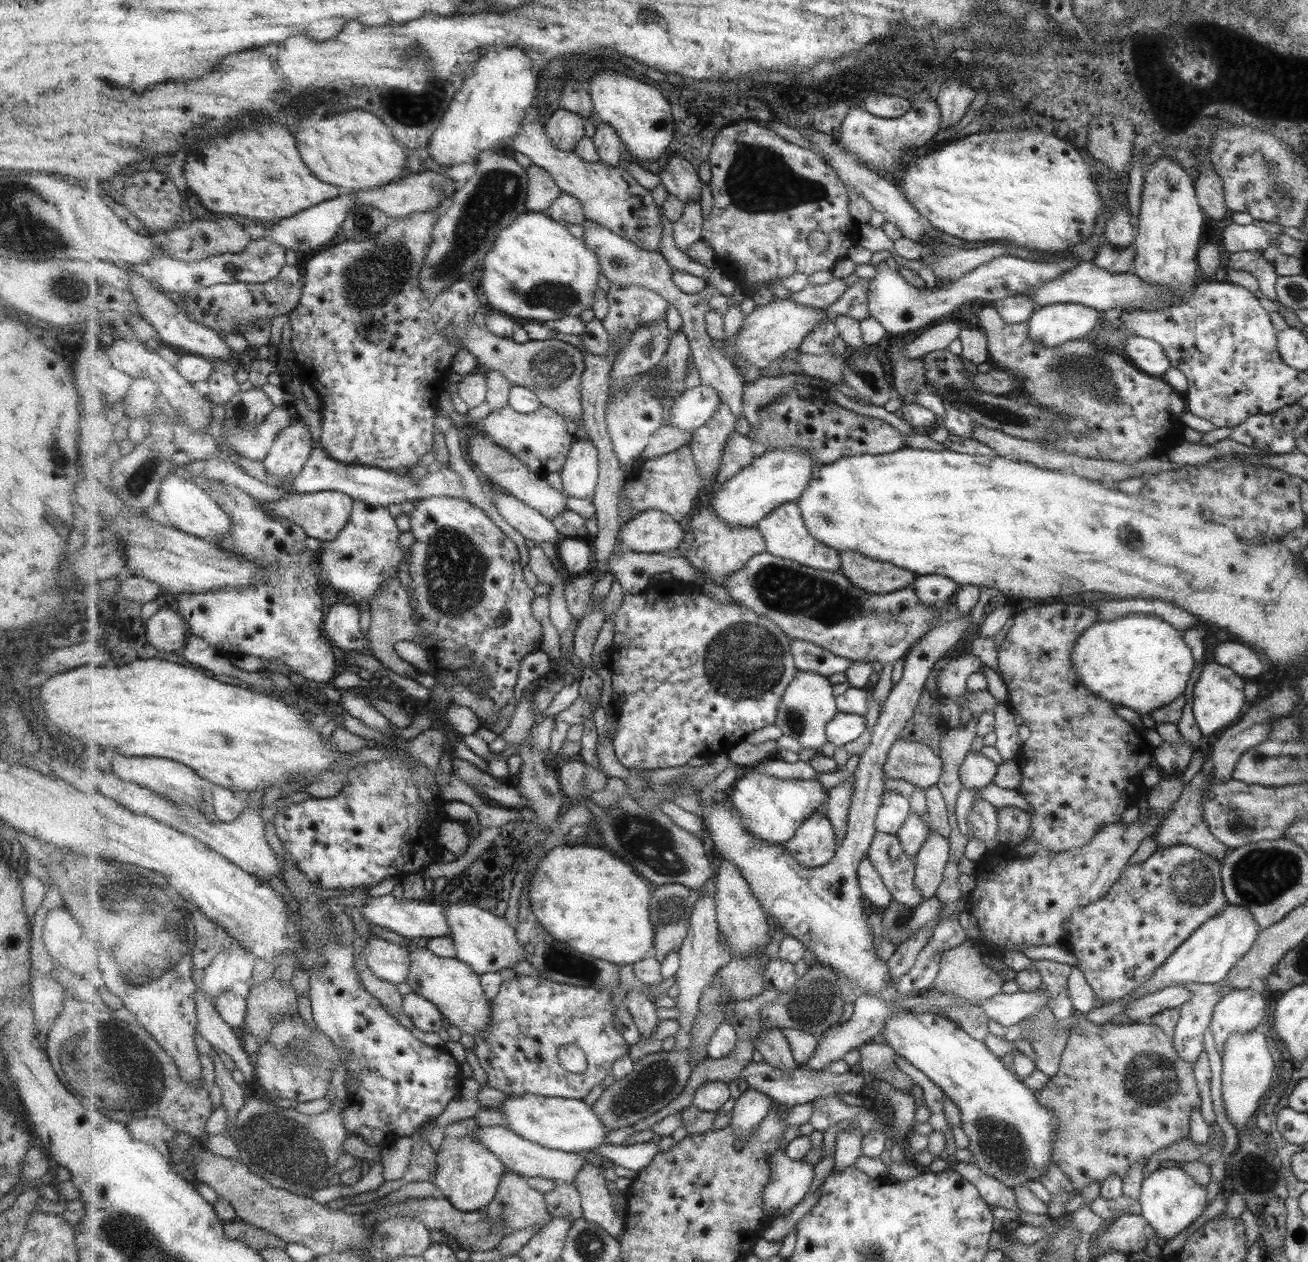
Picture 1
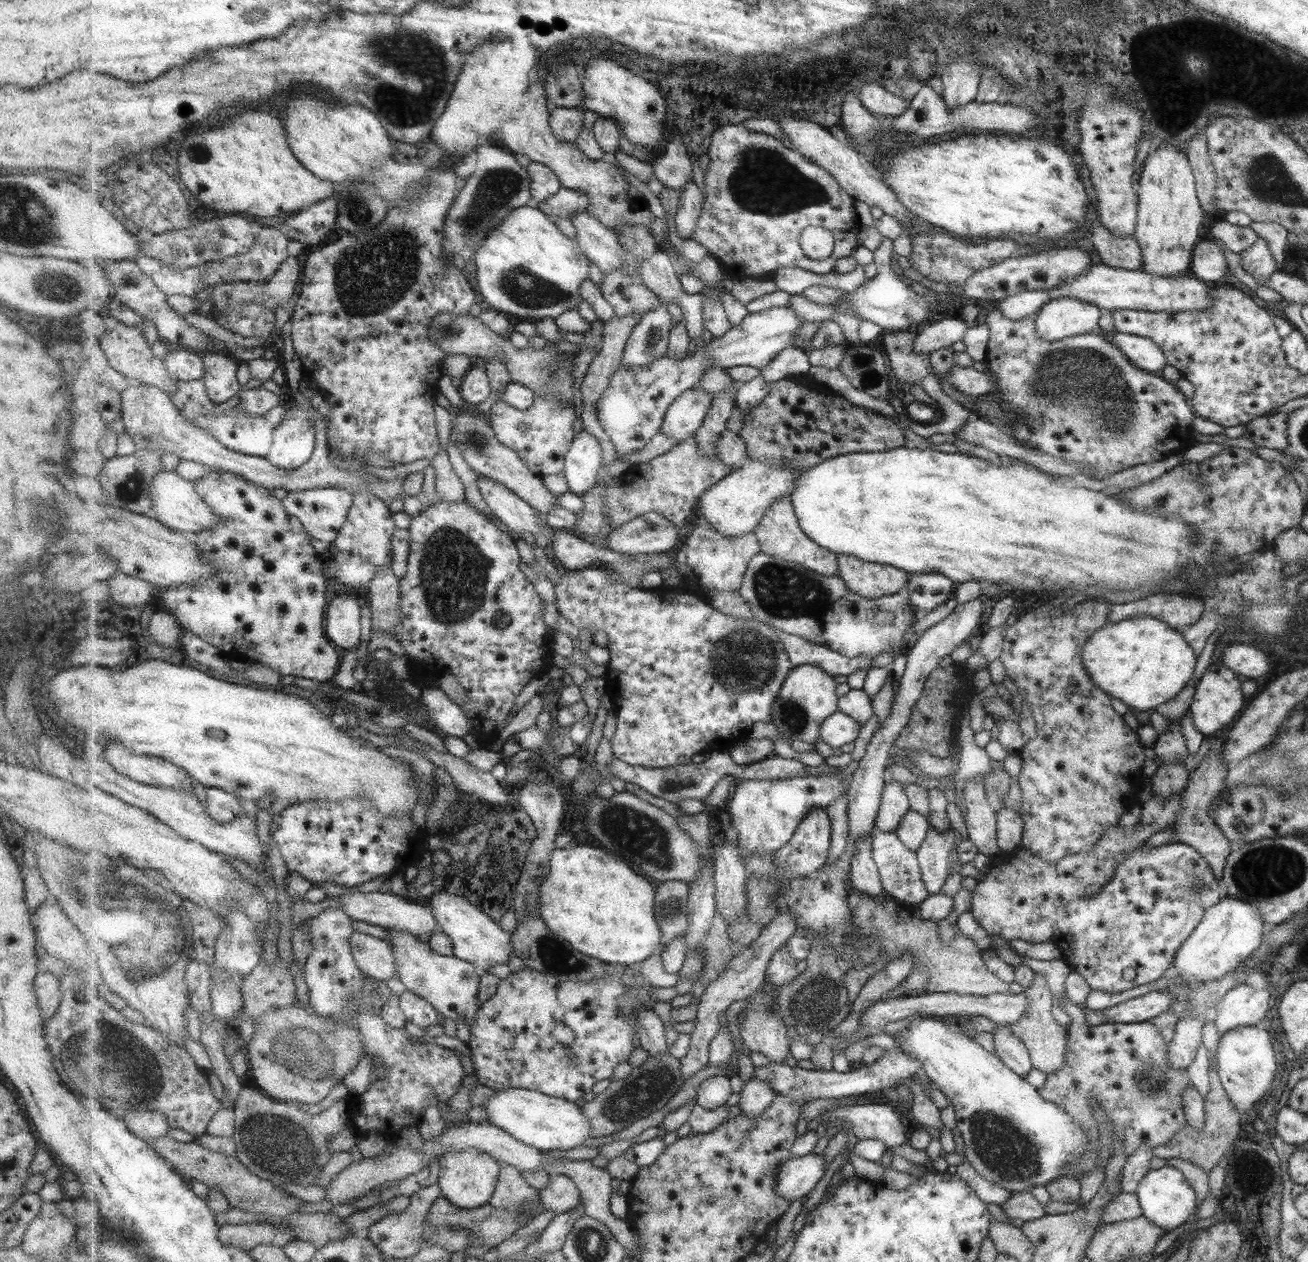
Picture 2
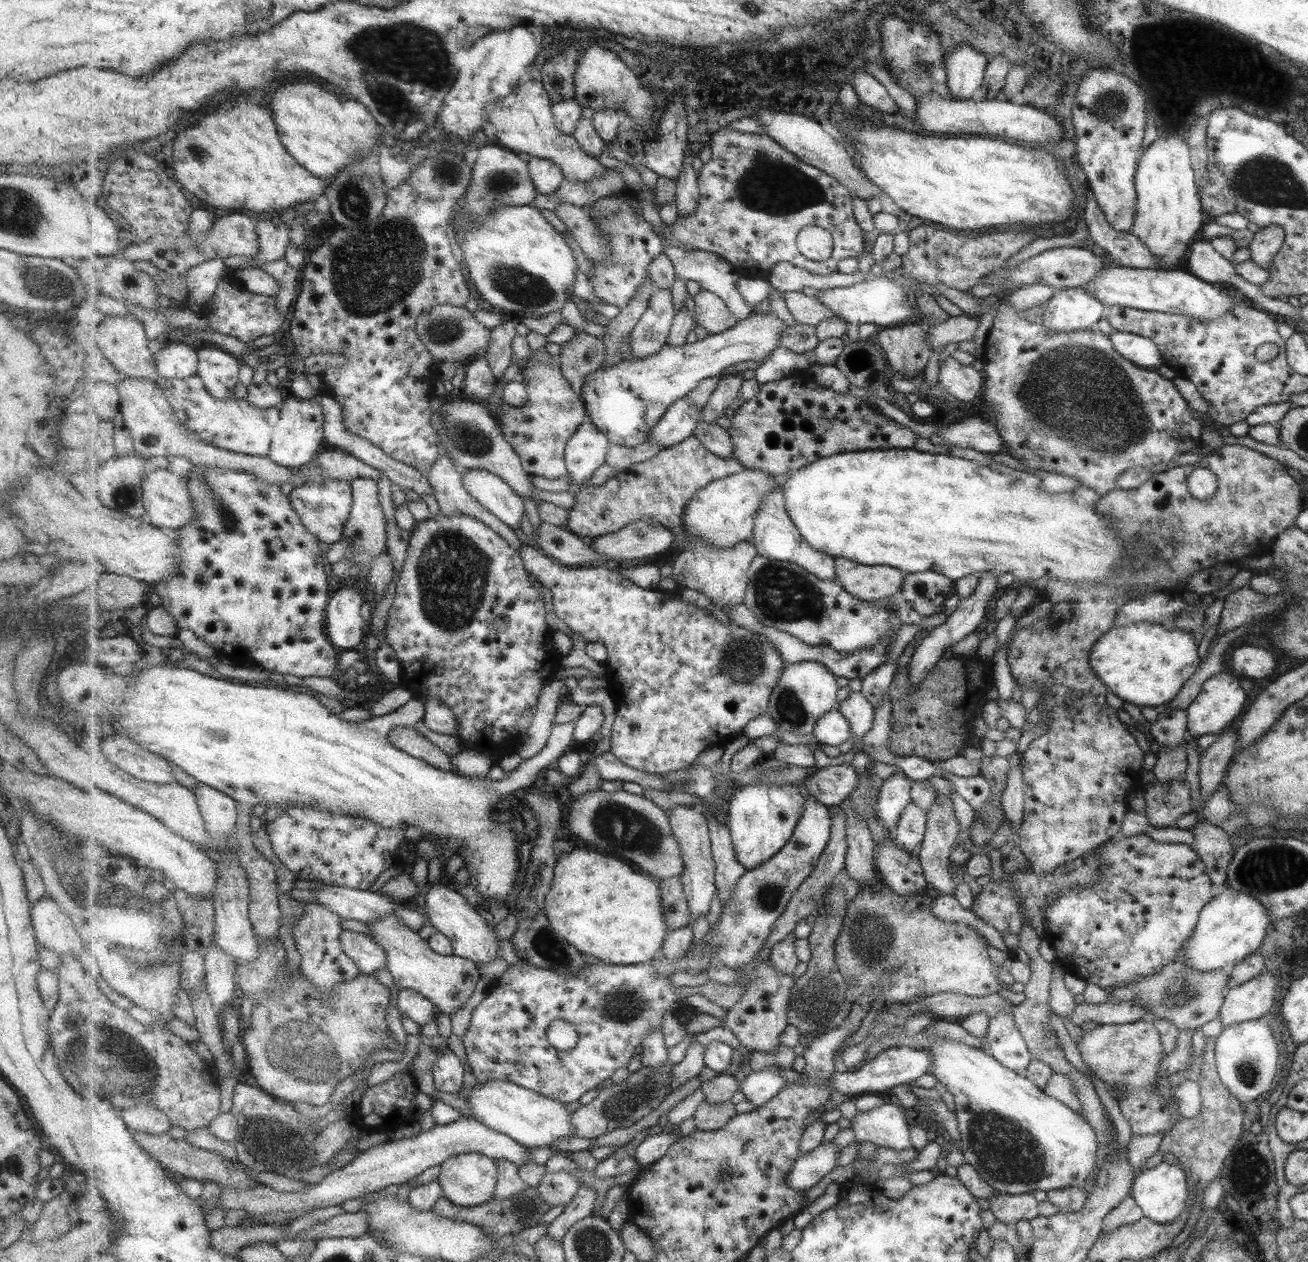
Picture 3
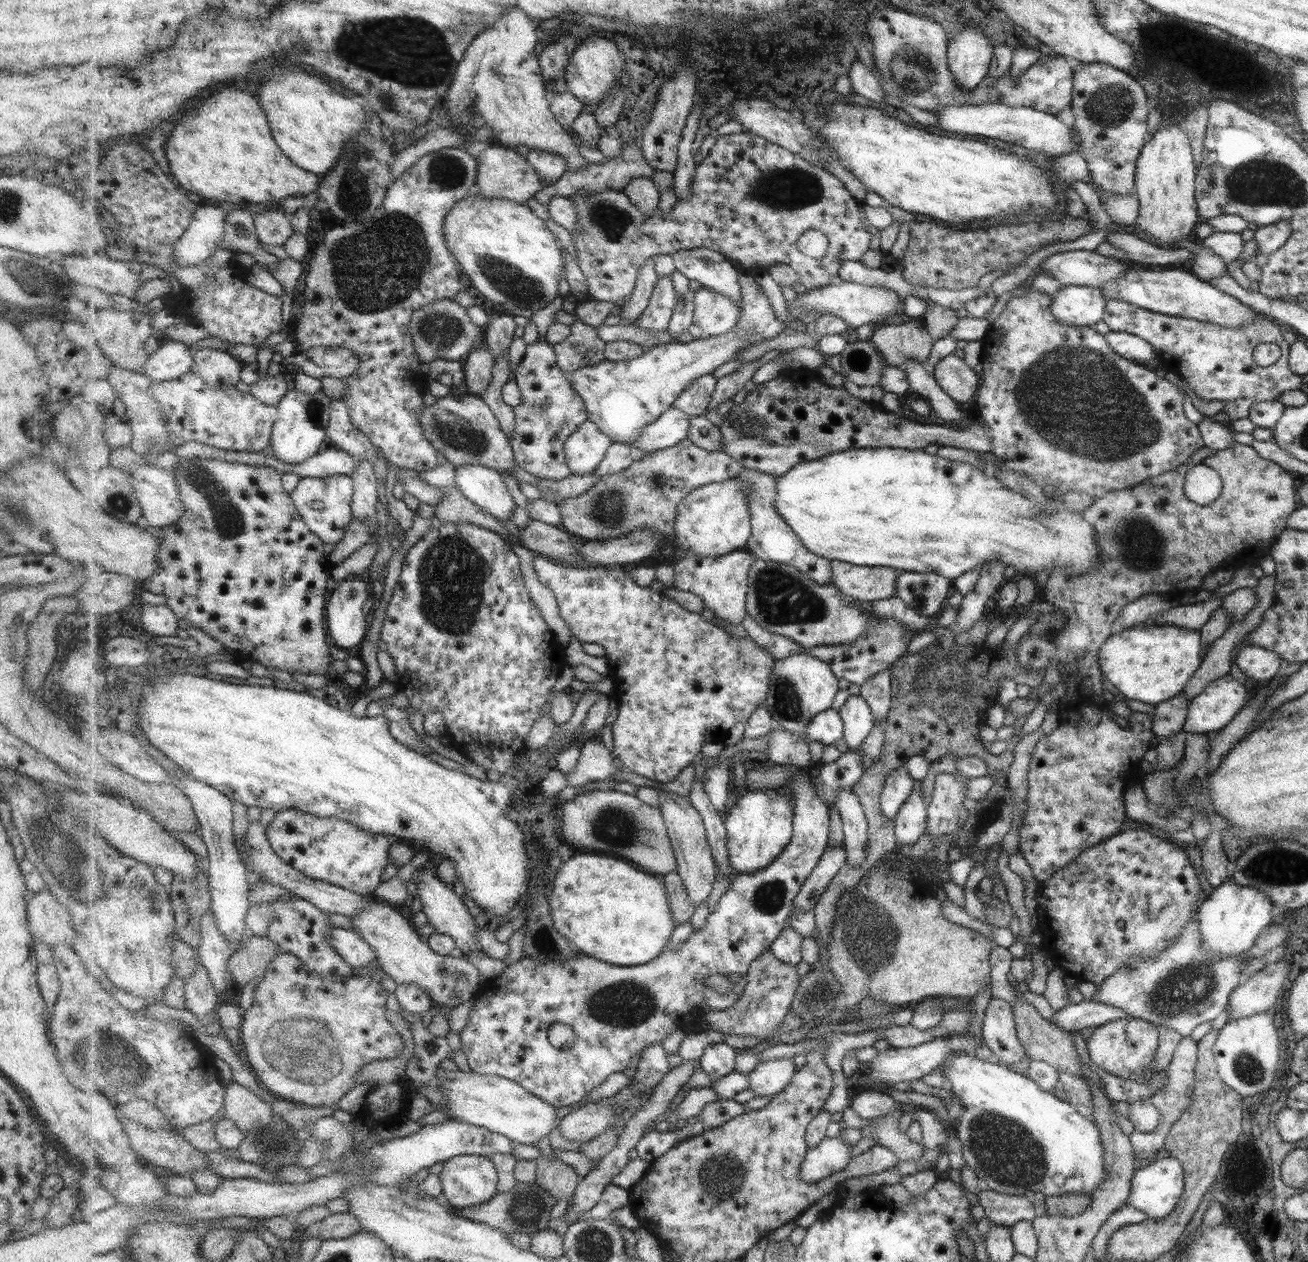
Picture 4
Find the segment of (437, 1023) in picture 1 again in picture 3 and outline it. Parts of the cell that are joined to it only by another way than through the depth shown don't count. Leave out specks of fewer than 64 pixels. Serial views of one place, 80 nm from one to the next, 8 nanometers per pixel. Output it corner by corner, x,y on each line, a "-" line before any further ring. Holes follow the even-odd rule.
401,988
397,996
397,1006
408,1018
418,1025
435,1020
437,1008
424,994
413,989

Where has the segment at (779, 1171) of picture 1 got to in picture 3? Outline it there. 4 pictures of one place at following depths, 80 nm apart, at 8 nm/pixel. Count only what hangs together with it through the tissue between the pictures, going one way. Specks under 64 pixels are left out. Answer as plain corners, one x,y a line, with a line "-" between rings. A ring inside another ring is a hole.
831,1141
822,1143
800,1157
788,1175
788,1183
799,1192
809,1190
839,1166
839,1158
841,1147

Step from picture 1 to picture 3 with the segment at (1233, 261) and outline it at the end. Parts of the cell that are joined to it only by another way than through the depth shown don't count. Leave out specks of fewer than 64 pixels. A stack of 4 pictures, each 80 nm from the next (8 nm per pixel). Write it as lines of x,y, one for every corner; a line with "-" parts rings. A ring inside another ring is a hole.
1266,225
1254,232
1252,242
1247,246
1249,261
1266,270
1283,245
1284,230
1279,225

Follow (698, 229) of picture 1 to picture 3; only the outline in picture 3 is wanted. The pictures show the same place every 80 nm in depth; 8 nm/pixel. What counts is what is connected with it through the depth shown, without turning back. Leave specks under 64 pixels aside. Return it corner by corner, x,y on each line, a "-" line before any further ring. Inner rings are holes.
688,153
685,160
685,170
679,174
676,190
676,204
679,215
689,215
695,212
696,206
701,198
700,188
698,185
699,176
693,168
692,156

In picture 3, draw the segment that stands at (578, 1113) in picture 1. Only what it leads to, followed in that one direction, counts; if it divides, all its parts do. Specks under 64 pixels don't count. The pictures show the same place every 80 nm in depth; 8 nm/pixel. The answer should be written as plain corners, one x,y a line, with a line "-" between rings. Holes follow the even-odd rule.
495,1080
495,1082
477,1083
466,1097
472,1116
478,1122
513,1138
524,1147
550,1148
553,1142
563,1137
575,1136
575,1127
571,1125
572,1114
567,1112
563,1103
513,1082

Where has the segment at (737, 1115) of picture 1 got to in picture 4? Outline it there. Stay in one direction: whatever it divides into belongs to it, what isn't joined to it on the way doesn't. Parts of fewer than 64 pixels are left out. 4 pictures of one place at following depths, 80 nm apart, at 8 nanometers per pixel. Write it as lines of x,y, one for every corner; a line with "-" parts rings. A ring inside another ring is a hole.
791,1058
760,1062
749,1076
751,1078
749,1090
755,1096
777,1096
785,1091
797,1072
797,1064

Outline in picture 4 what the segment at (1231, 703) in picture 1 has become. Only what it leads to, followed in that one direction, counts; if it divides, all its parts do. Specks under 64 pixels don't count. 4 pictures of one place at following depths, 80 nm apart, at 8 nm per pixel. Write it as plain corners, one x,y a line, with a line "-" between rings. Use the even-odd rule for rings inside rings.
1231,675
1212,680
1190,700
1182,731
1205,735
1206,732
1223,728
1238,715
1245,698
1247,690

